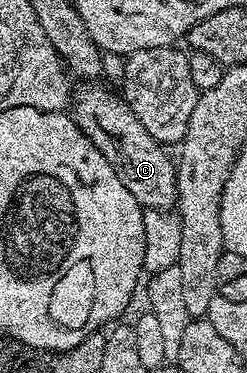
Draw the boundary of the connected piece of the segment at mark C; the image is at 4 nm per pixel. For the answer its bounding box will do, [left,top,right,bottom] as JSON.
[72,83,178,210]

